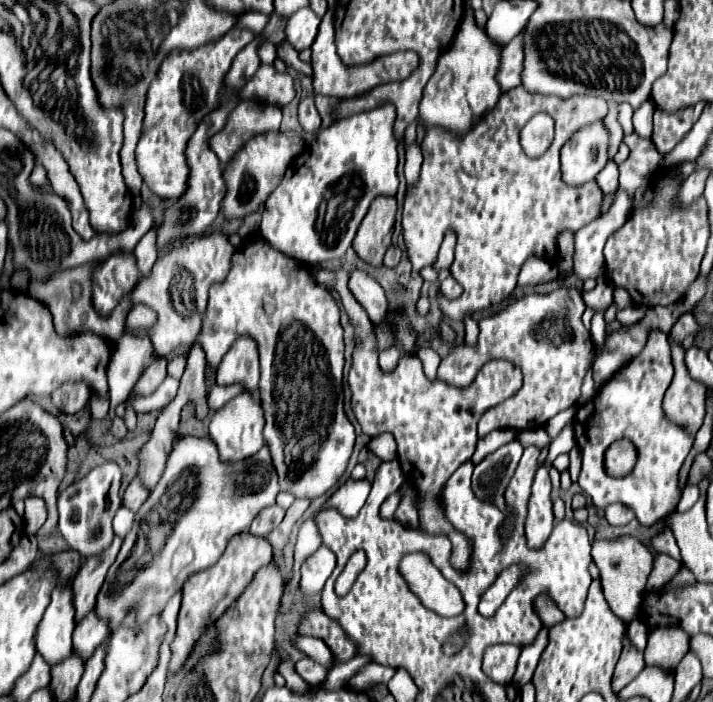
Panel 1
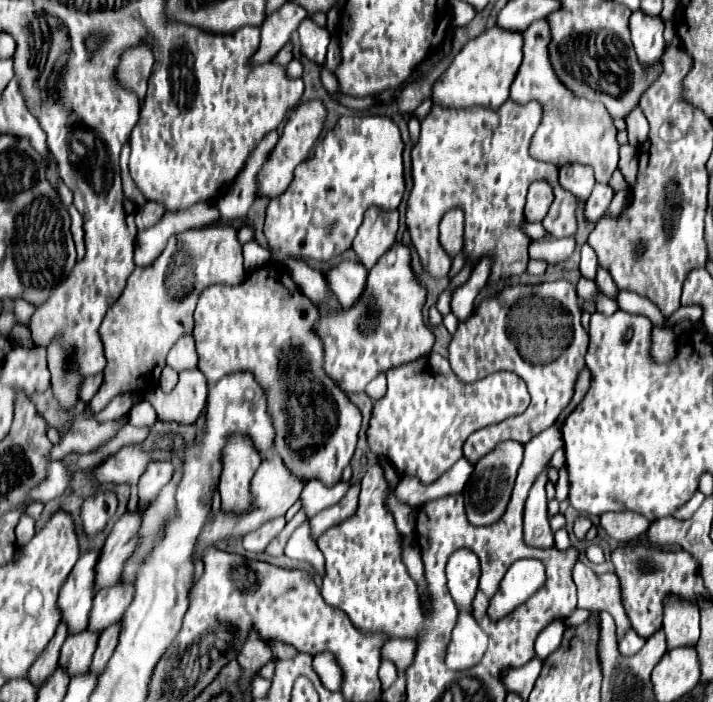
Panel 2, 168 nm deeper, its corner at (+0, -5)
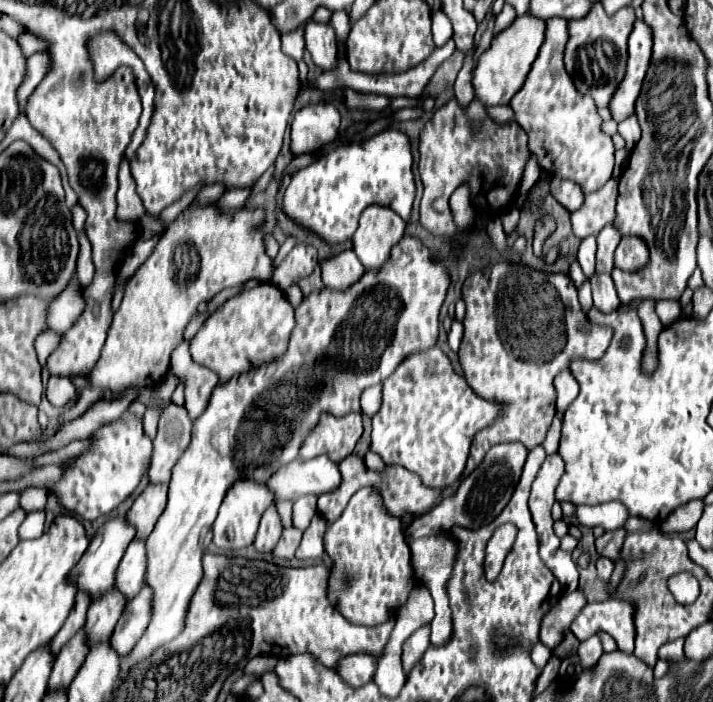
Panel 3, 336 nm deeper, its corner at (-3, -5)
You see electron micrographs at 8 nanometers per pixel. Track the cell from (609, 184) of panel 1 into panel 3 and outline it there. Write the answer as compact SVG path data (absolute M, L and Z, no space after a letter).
M609 180L601 190L587 194L583 206L571 214L575 236L597 236L615 218L617 197L618 180Z

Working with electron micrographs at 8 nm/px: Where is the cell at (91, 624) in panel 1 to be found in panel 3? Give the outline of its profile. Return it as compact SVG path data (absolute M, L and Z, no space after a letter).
M131 542L117 572L115 572L115 588L125 596L125 600L133 600L143 588L145 576L145 542Z

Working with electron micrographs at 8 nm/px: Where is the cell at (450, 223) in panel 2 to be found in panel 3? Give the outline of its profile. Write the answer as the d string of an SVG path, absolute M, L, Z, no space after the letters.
M463 184L459 186L453 196L451 196L451 212L453 212L453 222L457 224L459 232L467 232L467 228L473 224L473 206L469 200L469 186Z

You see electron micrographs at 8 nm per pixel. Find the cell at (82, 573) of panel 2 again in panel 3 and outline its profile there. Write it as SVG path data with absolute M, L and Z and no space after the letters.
M113 518L109 522L105 522L93 536L89 548L85 550L85 556L77 562L77 566L69 572L69 580L77 586L77 590L87 592L87 596L91 596L91 600L99 598L101 594L105 594L111 586L113 586L113 578L115 578L115 568L119 566L119 560L123 558L123 552L127 548L127 544L133 540L135 536L135 528L129 526L125 522L125 518Z

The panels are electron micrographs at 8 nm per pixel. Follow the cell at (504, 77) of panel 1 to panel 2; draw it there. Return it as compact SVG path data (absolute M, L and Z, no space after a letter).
M536 20L524 30L524 60L518 70L516 80L510 86L510 98L518 104L528 104L536 100L542 104L542 120L538 130L532 136L530 156L534 160L550 162L554 166L564 164L584 164L592 166L596 182L608 182L612 172L618 168L618 142L614 122L604 108L604 104L596 104L584 98L574 96L552 72L548 44L550 44L550 24L548 20Z

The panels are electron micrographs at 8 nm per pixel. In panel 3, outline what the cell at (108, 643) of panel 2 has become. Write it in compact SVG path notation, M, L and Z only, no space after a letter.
M145 586L135 596L135 600L131 600L125 606L125 610L123 610L123 614L109 638L111 648L119 656L125 656L127 652L131 652L131 648L143 636L143 632L149 624L149 618L151 618L151 590Z

